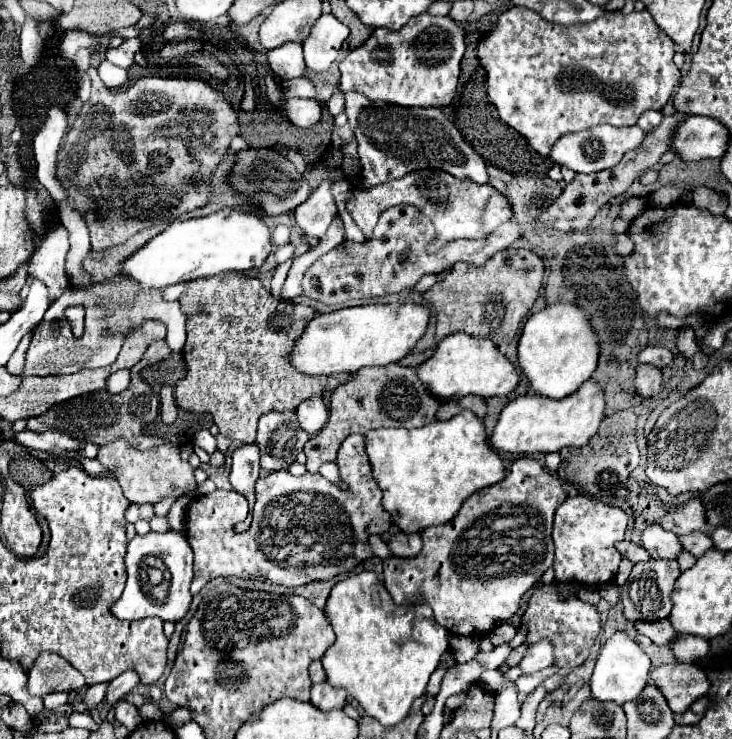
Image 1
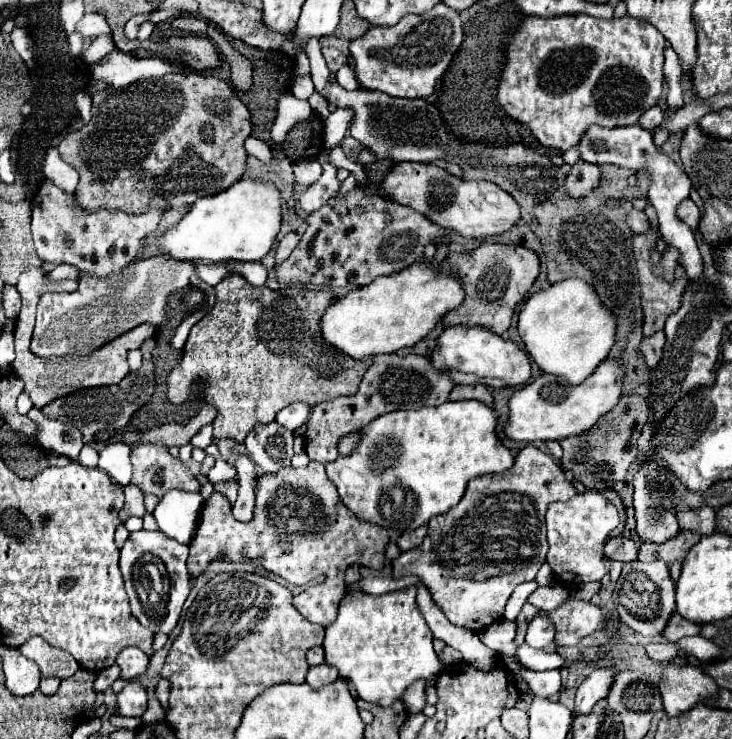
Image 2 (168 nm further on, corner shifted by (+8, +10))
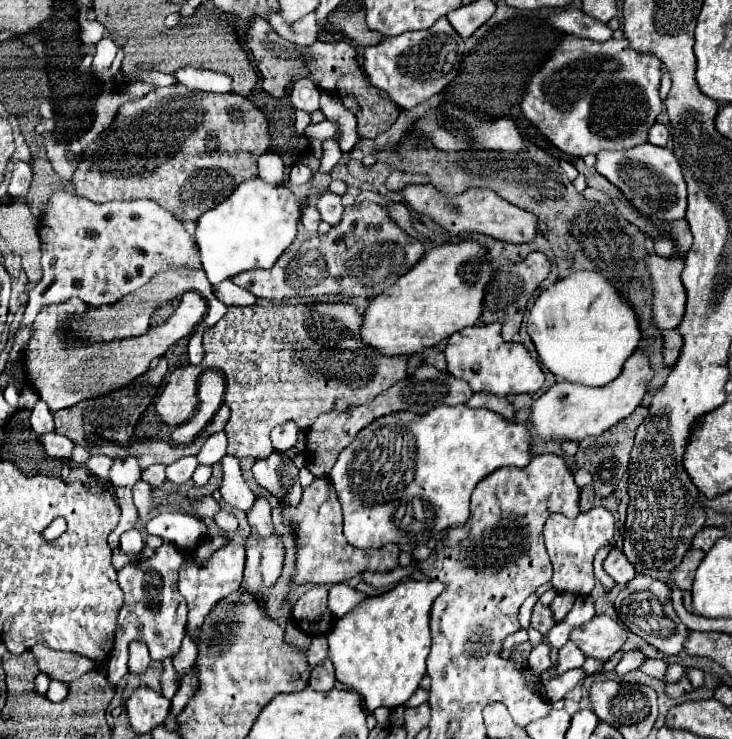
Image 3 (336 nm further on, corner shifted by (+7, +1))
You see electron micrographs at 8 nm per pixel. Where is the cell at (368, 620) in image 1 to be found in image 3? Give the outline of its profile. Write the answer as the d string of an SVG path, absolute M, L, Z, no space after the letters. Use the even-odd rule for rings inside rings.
M405 580L399 582L393 590L365 598L355 610L347 612L341 620L335 620L335 626L327 632L329 640L329 658L335 664L335 674L341 684L345 684L351 690L357 690L369 712L373 712L379 706L395 708L403 706L419 688L419 680L425 676L425 660L429 656L431 648L431 634L429 634L429 612L435 602L435 598L445 590L443 582L417 582L417 580Z

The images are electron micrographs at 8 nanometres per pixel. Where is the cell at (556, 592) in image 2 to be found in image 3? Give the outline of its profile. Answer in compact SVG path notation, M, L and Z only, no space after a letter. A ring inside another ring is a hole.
M557 594L555 600L553 600L553 604L551 604L551 610L555 614L555 620L557 622L563 620L569 614L569 610L571 610L573 604L575 604L575 596L573 594Z

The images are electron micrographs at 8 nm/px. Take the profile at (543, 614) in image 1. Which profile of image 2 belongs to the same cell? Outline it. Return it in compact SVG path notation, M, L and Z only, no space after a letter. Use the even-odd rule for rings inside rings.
M574 597L566 599L554 611L538 611L538 613L550 617L556 629L554 643L564 649L576 647L586 635L594 633L596 629L602 629L606 623L606 617L600 607L592 605L590 601L582 601Z

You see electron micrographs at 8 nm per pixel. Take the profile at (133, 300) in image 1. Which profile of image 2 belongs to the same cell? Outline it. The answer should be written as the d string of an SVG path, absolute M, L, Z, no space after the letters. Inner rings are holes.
M150 257L142 261L134 261L134 265L126 265L126 269L118 273L110 273L110 277L78 277L78 289L74 293L44 293L38 303L38 313L30 351L38 357L52 355L86 355L118 335L134 329L136 325L150 323L156 329L162 329L168 323L168 297L174 291L184 287L196 287L206 295L206 301L198 311L188 313L176 327L170 345L174 349L182 349L188 337L190 327L200 321L206 311L214 305L214 289L200 281L194 273L194 263L170 261L168 257Z

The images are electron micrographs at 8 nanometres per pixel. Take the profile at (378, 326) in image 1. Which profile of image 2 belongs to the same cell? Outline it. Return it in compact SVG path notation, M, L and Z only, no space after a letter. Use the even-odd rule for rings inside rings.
M418 263L390 277L378 277L370 285L356 287L348 295L338 297L336 303L326 307L326 313L322 315L320 333L326 345L332 345L334 349L356 359L374 357L380 353L394 353L402 347L412 347L422 337L426 337L448 311L456 309L462 303L462 299L464 299L464 289L456 277L442 275L438 267L430 267L428 263Z

